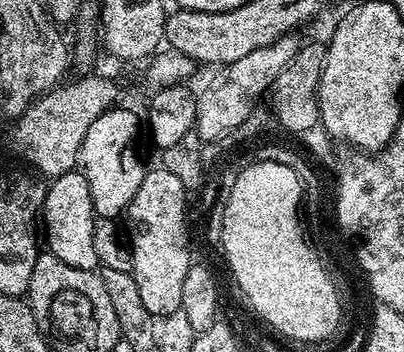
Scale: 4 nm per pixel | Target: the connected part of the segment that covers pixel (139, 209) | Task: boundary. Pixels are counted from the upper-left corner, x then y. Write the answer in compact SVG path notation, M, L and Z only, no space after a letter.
M155 166L147 171L144 182L140 182L140 190L132 198L124 213L124 228L128 233L132 262L134 263L134 281L140 289L140 298L151 316L163 318L181 309L184 298L184 274L188 274L192 263L190 257L190 232L186 229L188 221L188 189L168 169Z

